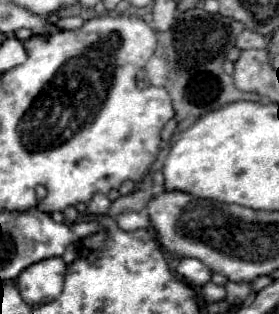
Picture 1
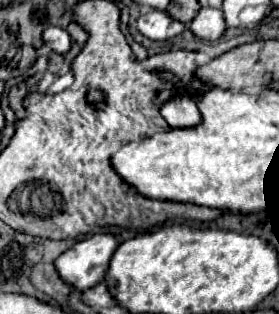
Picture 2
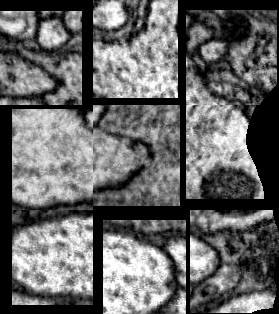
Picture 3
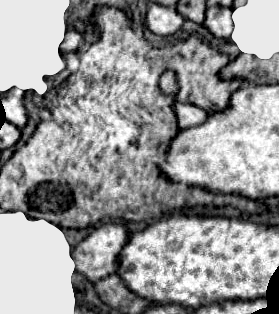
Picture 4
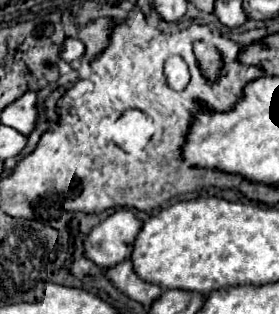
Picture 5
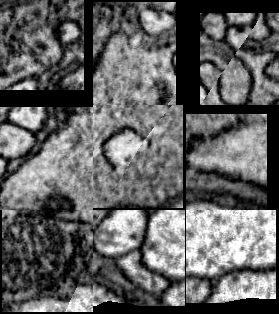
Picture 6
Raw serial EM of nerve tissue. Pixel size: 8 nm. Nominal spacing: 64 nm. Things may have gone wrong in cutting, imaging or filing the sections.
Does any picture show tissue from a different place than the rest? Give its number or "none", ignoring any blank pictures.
1

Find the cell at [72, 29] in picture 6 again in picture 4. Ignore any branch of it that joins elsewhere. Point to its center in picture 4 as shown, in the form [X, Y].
[70, 41]

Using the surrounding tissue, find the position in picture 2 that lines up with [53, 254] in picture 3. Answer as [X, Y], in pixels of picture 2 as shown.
[236, 264]

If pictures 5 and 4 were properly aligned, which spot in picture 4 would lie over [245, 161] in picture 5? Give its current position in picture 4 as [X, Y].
[241, 171]

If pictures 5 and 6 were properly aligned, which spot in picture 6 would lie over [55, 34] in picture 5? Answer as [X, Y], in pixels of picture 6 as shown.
[44, 16]

